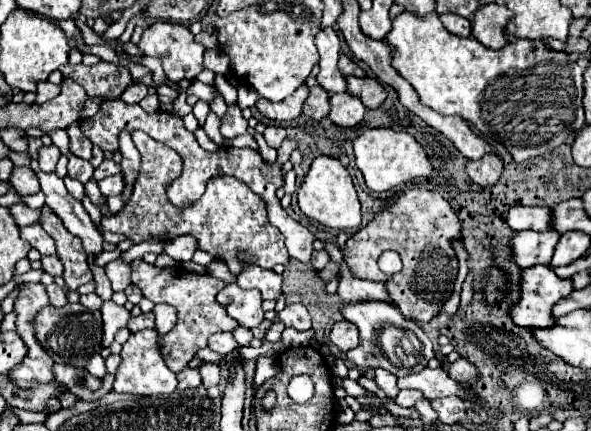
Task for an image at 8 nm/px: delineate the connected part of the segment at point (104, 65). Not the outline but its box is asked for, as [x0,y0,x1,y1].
[60,60,132,98]

